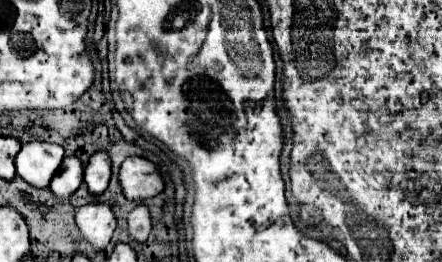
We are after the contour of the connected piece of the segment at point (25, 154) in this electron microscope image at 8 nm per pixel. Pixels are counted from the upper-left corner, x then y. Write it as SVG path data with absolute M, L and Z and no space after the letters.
M46 141L24 143L16 155L16 173L34 187L48 187L64 159L62 145Z

